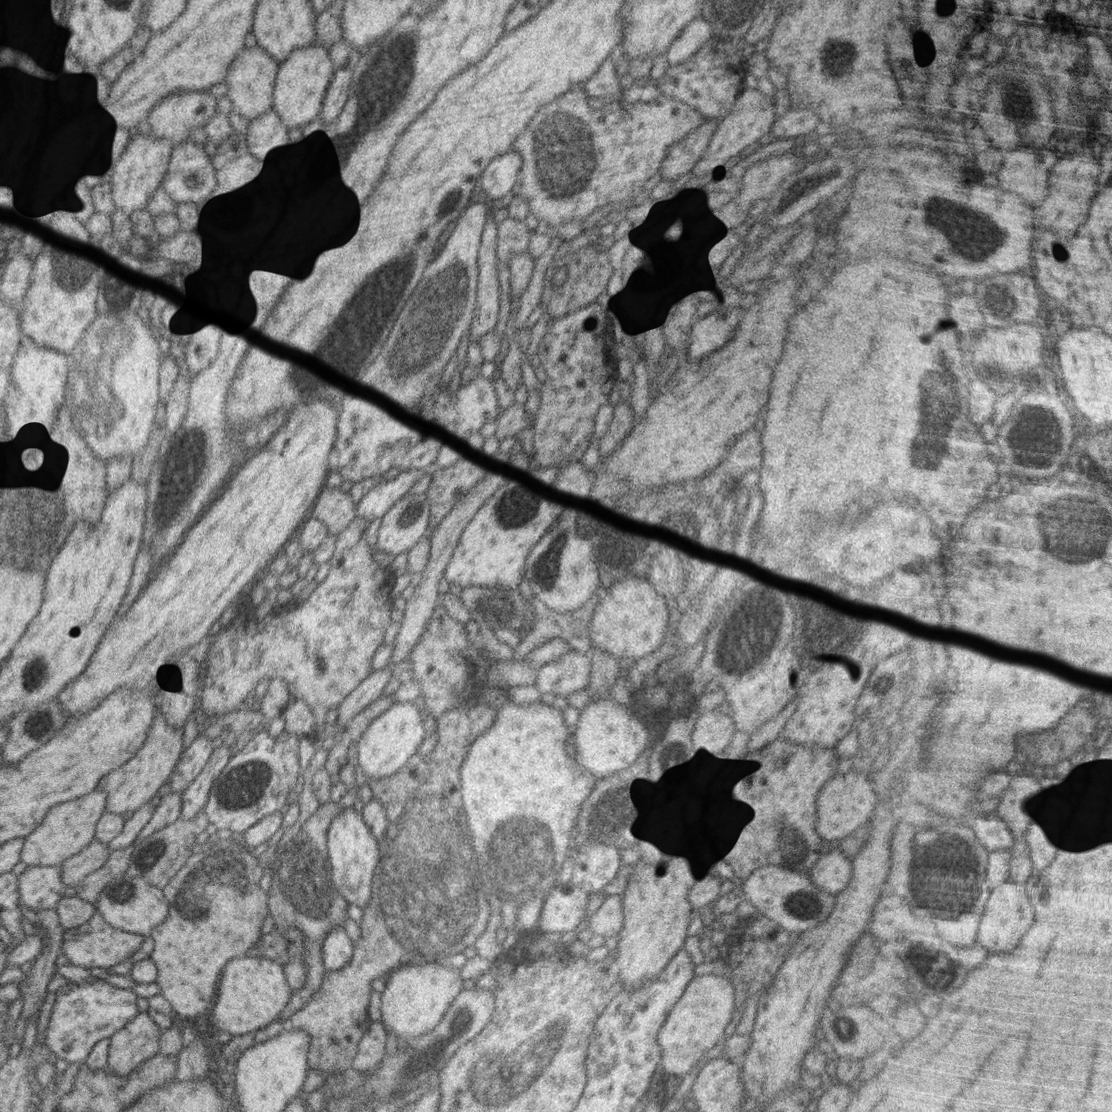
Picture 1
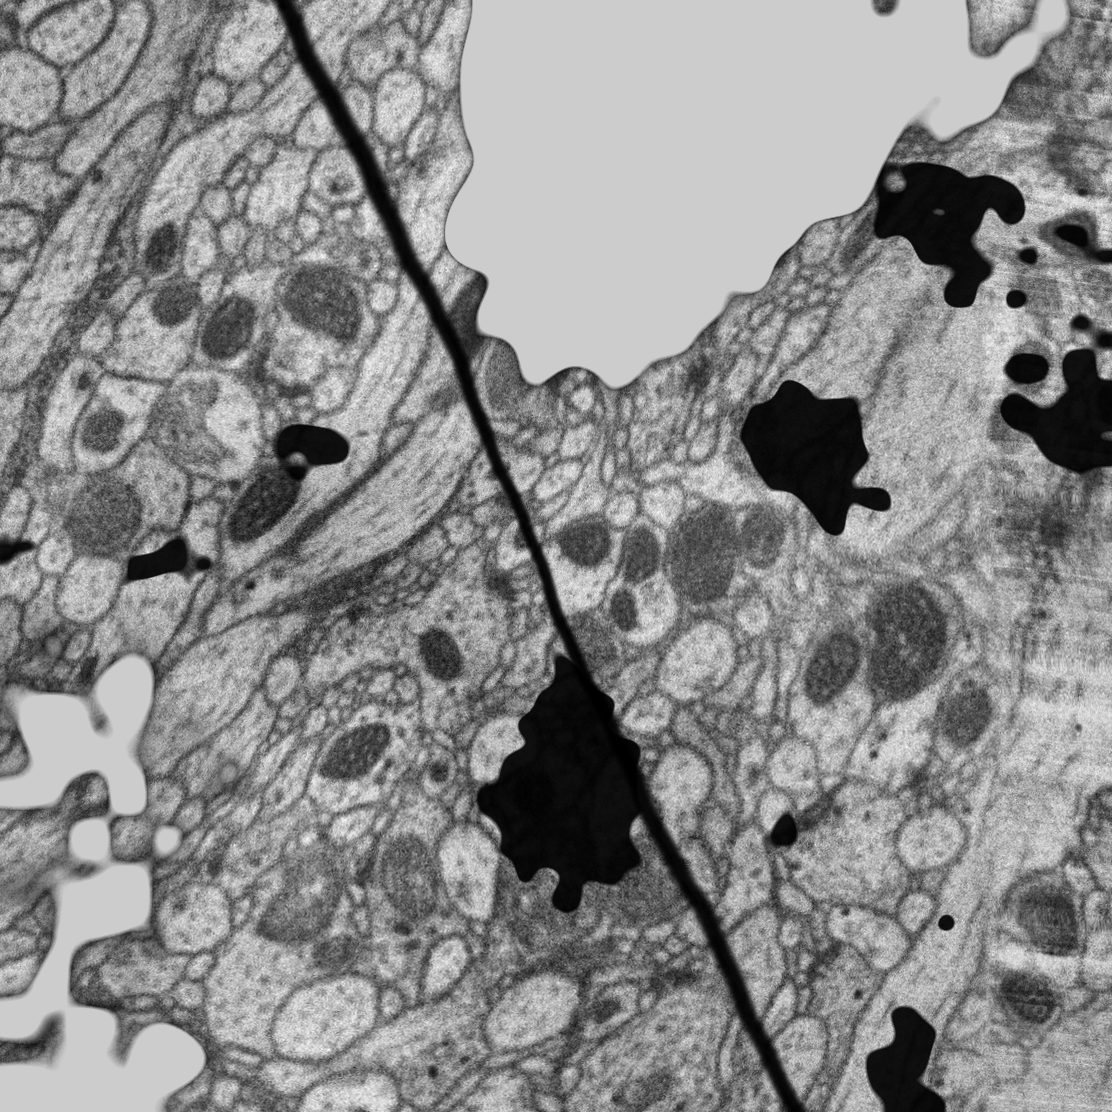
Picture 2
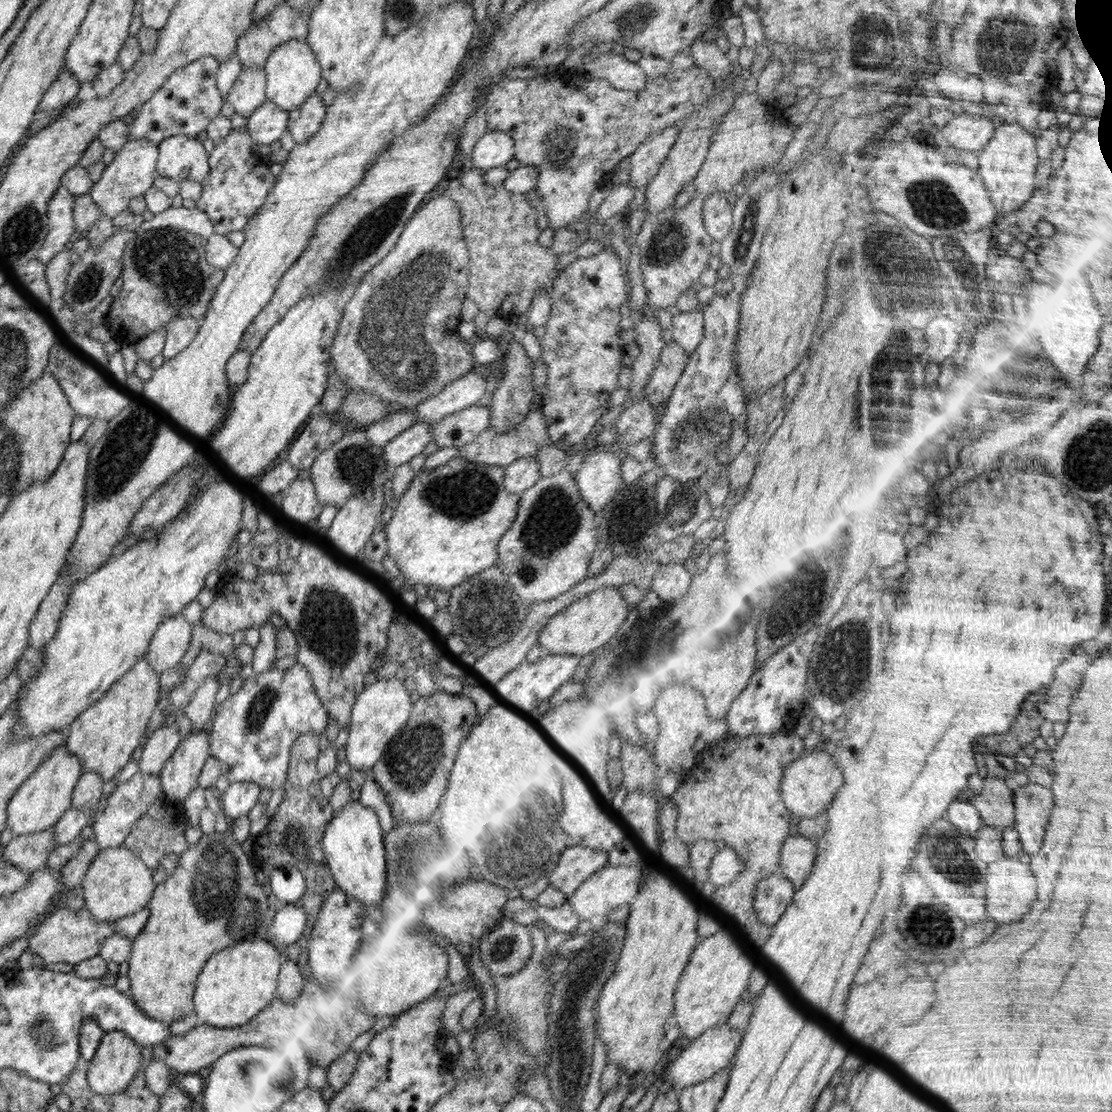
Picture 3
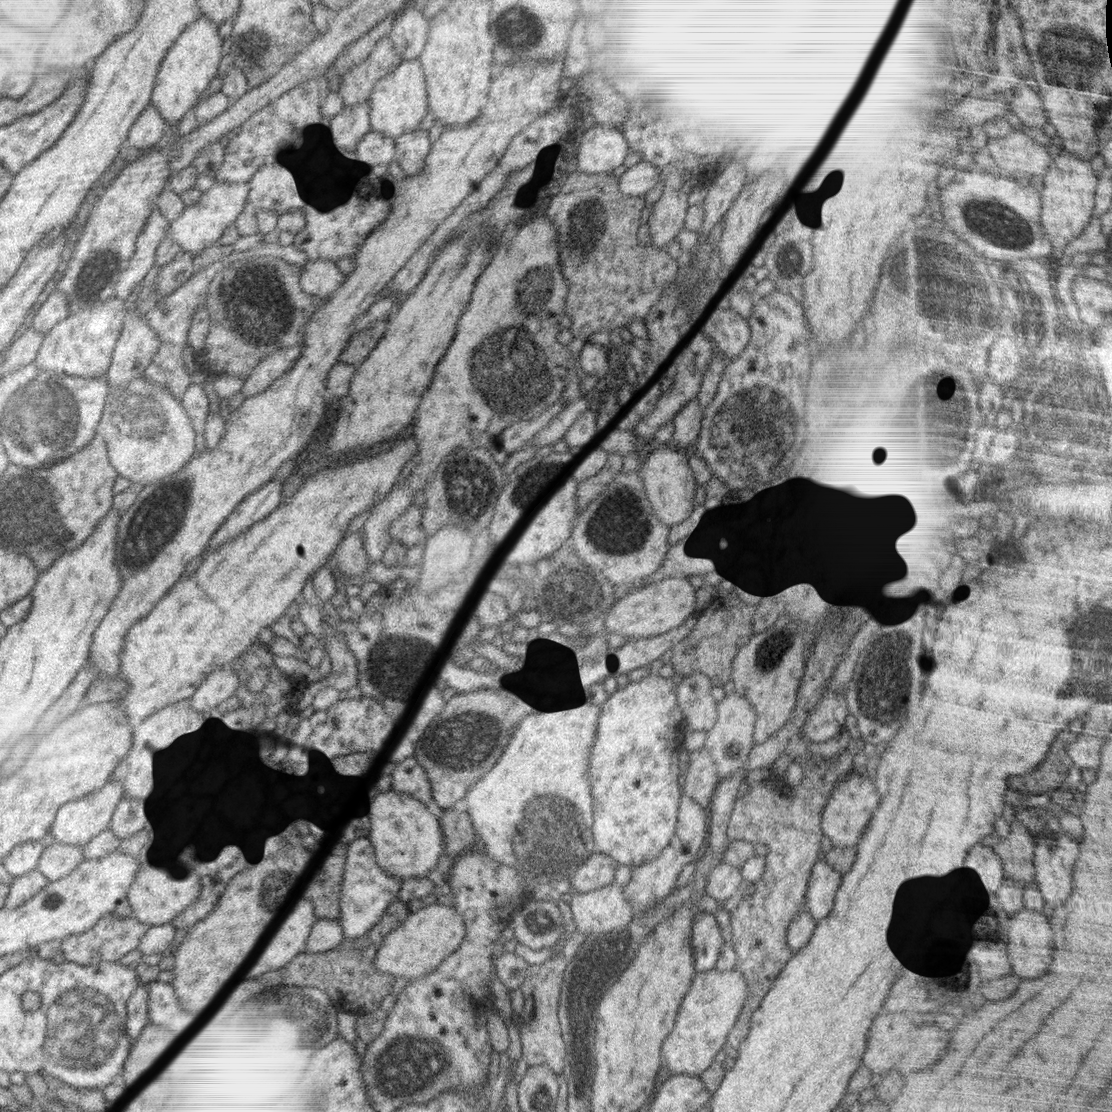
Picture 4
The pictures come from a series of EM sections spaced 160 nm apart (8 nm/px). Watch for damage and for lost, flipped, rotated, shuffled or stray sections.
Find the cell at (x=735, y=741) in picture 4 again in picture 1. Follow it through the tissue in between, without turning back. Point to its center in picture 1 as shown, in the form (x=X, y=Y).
(x=714, y=732)

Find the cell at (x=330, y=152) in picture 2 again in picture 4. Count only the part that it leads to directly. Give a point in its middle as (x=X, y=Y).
(x=277, y=189)

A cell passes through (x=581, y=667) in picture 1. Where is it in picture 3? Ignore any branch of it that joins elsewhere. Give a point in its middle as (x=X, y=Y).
(x=524, y=689)

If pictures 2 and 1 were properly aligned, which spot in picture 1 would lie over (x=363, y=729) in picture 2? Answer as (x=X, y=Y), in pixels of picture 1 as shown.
(x=259, y=760)

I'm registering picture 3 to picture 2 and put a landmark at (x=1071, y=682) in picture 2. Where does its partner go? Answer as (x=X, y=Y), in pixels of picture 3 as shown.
(x=939, y=629)

